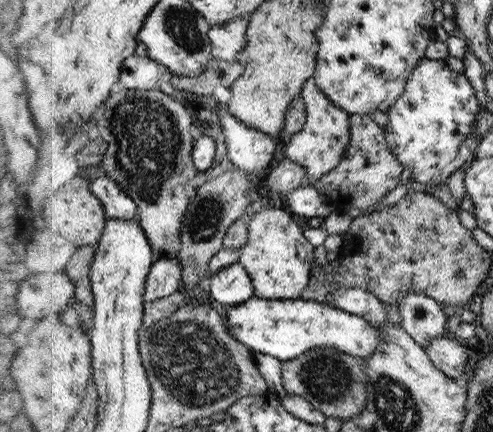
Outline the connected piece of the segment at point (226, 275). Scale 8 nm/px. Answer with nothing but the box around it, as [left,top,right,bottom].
[209,261,256,305]

